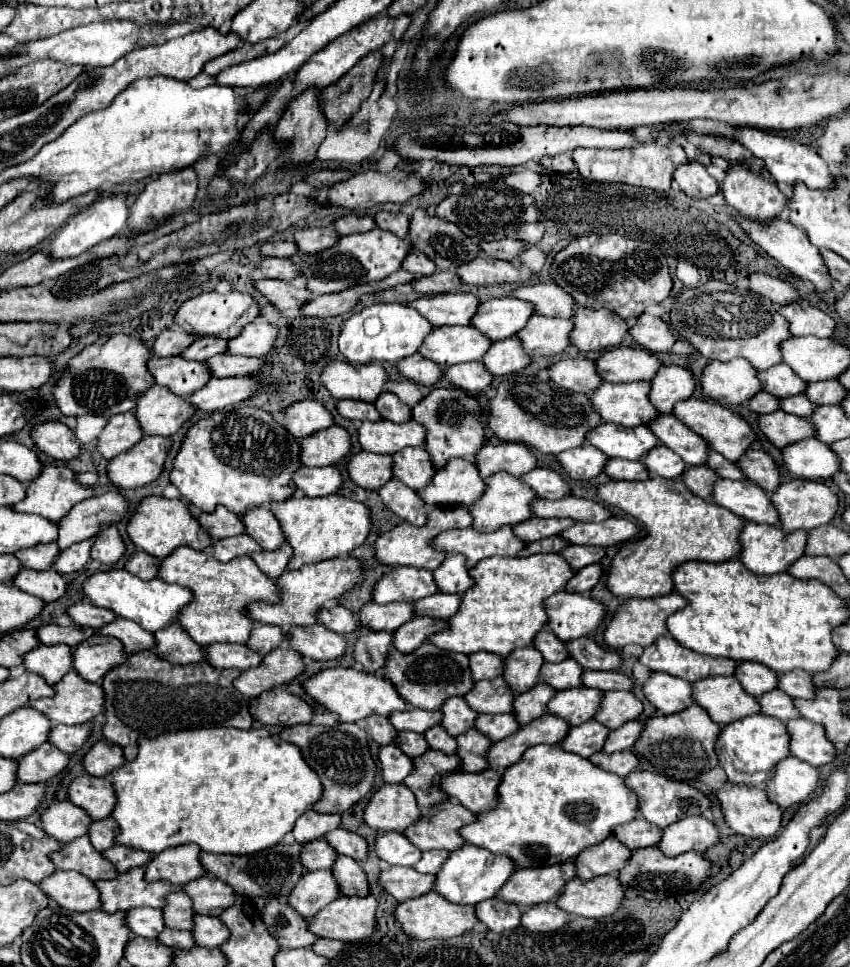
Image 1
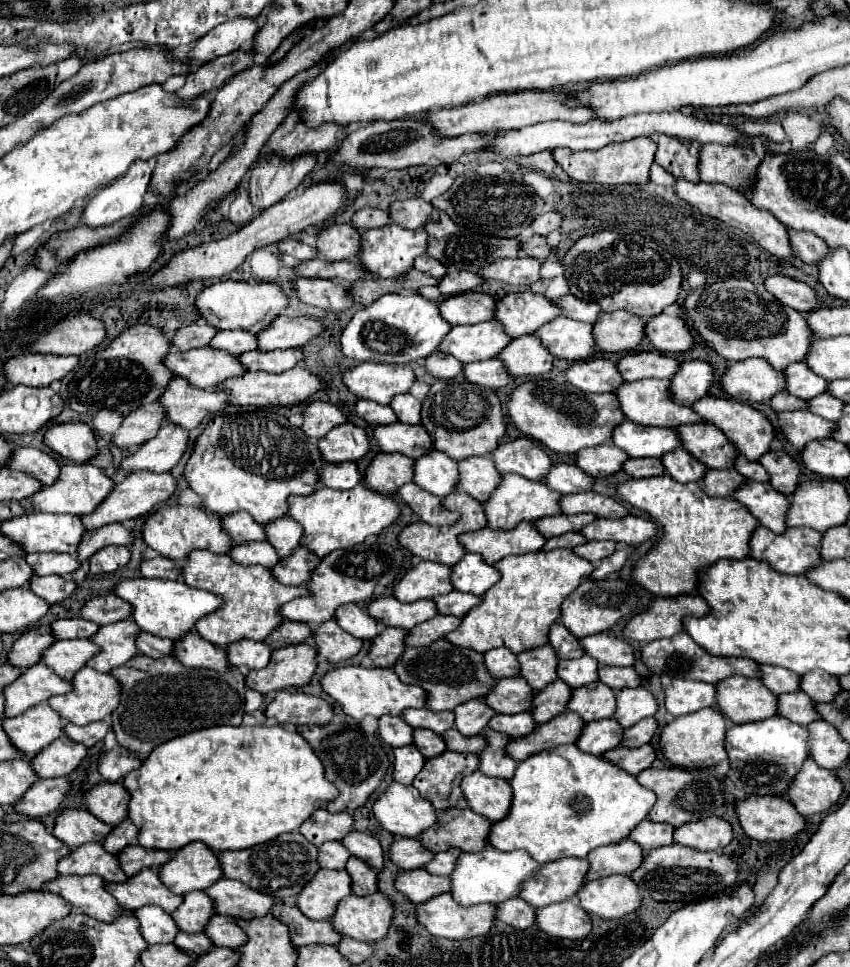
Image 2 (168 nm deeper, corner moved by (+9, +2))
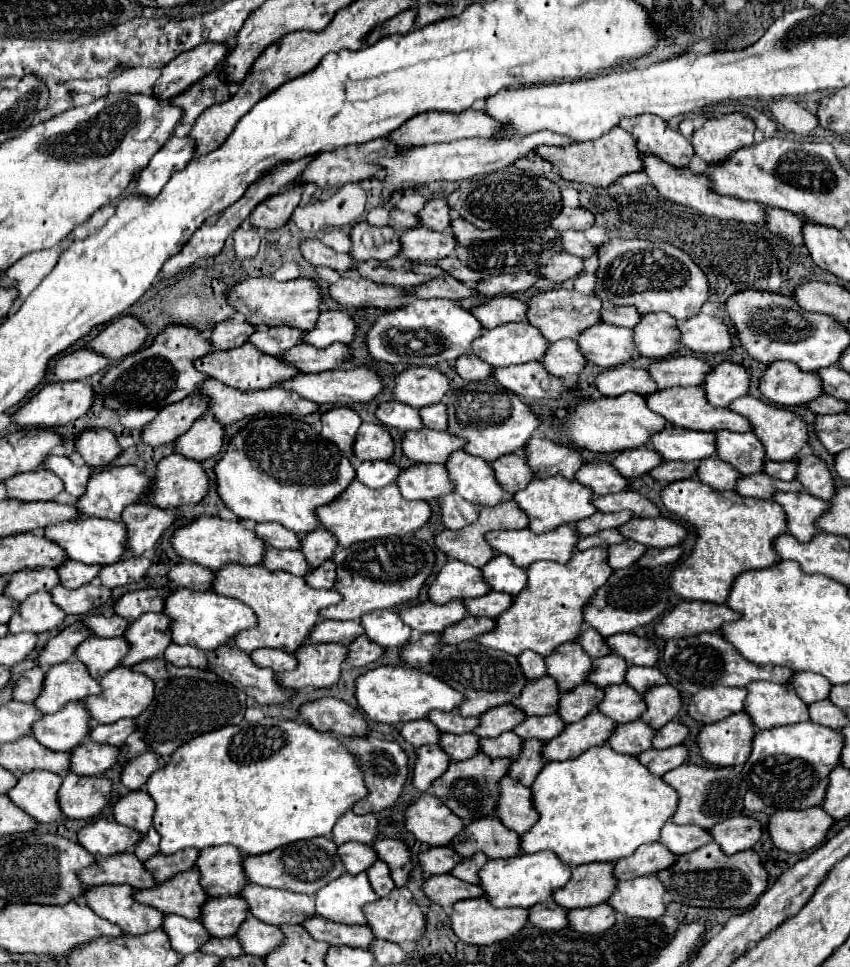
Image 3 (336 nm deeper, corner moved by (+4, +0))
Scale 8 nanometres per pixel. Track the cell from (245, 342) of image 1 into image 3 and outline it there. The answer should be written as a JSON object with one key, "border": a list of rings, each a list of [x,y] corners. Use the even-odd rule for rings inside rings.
{"border":[[[322,311],[314,329],[302,335],[304,345],[328,347],[330,343],[350,343],[356,333],[356,323],[346,311]]]}

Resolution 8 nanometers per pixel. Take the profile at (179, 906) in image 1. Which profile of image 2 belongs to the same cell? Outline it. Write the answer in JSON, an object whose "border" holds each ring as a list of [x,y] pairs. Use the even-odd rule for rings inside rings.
{"border":[[[191,891],[185,895],[183,905],[171,913],[175,923],[185,933],[203,933],[209,919],[215,915],[213,899],[203,891]]]}

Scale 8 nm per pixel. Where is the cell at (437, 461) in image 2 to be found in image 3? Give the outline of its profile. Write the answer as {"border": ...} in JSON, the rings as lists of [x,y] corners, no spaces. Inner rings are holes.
{"border":[[[454,451],[446,461],[446,471],[454,485],[454,493],[470,503],[494,505],[502,499],[510,499],[510,495],[498,487],[498,481],[484,459]]]}

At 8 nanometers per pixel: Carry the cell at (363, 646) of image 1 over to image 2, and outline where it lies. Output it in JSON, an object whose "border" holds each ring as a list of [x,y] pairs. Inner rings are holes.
{"border":[[[385,627],[383,633],[379,633],[377,639],[373,639],[373,645],[369,649],[369,657],[375,661],[377,667],[393,667],[399,659],[401,653],[405,653],[405,637],[409,631],[405,629],[395,629],[395,627]]]}

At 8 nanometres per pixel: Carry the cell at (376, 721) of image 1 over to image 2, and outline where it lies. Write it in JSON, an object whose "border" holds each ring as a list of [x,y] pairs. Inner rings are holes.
{"border":[[[385,715],[379,719],[379,735],[393,747],[405,747],[413,743],[413,727],[403,721],[403,717]]]}

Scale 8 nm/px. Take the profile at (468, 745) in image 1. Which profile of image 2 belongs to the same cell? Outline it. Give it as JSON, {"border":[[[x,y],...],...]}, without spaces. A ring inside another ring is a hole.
{"border":[[[485,729],[483,731],[485,737],[489,739],[489,745],[485,751],[481,751],[481,763],[479,763],[479,771],[491,777],[501,777],[501,779],[511,779],[513,771],[517,769],[517,763],[509,757],[509,753],[505,753],[505,745],[511,741],[509,735],[501,735],[493,729]]]}

